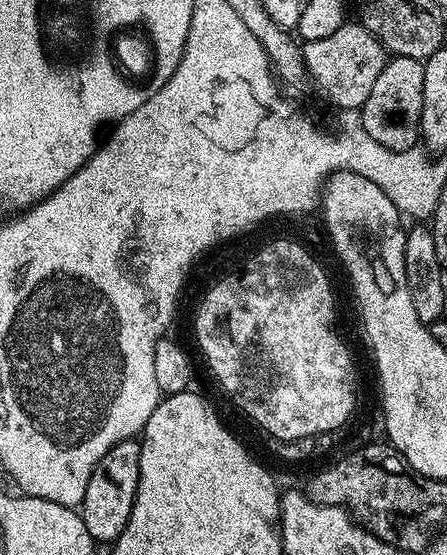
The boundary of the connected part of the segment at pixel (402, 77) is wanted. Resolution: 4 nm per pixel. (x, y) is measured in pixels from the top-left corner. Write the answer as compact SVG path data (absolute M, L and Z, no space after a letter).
M392 56L378 74L370 98L366 98L363 108L359 109L360 125L378 142L391 152L401 152L417 147L420 140L420 119L422 118L422 82L424 65L414 58Z

